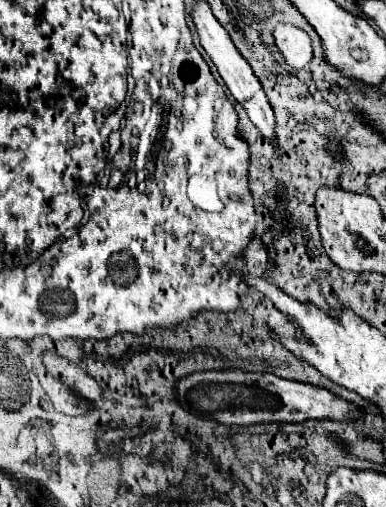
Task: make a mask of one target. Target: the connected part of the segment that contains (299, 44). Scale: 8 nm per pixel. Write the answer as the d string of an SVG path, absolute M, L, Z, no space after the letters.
M280 23L274 29L274 37L276 37L278 49L282 51L286 63L290 67L304 69L312 61L312 57L314 57L312 41L302 29L288 25L288 23Z

